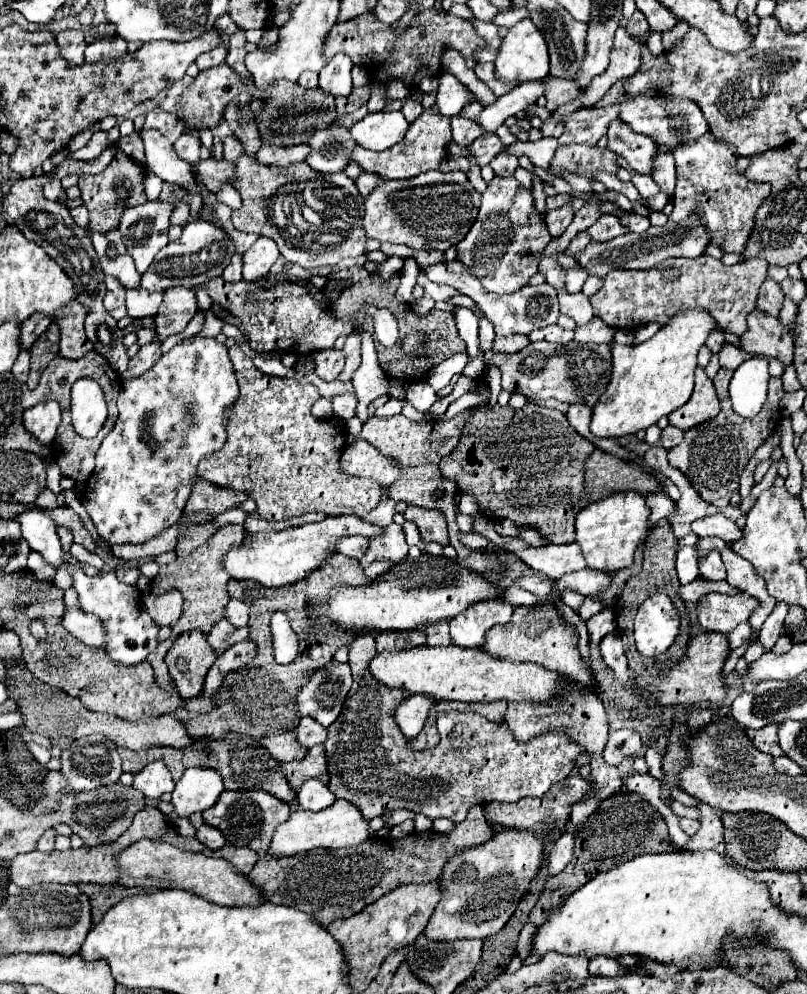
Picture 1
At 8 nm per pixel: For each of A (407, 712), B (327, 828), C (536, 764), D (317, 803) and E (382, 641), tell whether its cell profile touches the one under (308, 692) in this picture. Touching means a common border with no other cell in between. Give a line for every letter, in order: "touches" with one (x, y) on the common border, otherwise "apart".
A: apart
B: apart
C: touches (346, 695)
D: apart
E: apart

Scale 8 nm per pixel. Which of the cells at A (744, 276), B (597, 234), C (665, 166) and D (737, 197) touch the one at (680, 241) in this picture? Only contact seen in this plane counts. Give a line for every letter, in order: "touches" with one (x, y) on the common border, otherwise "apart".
A: touches (654, 266)
B: touches (610, 239)
C: apart
D: touches (698, 220)

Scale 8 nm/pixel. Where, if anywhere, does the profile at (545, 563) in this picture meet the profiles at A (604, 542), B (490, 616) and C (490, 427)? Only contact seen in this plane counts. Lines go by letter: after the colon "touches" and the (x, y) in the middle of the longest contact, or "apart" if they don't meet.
A: touches (581, 553)
B: apart
C: touches (562, 543)

